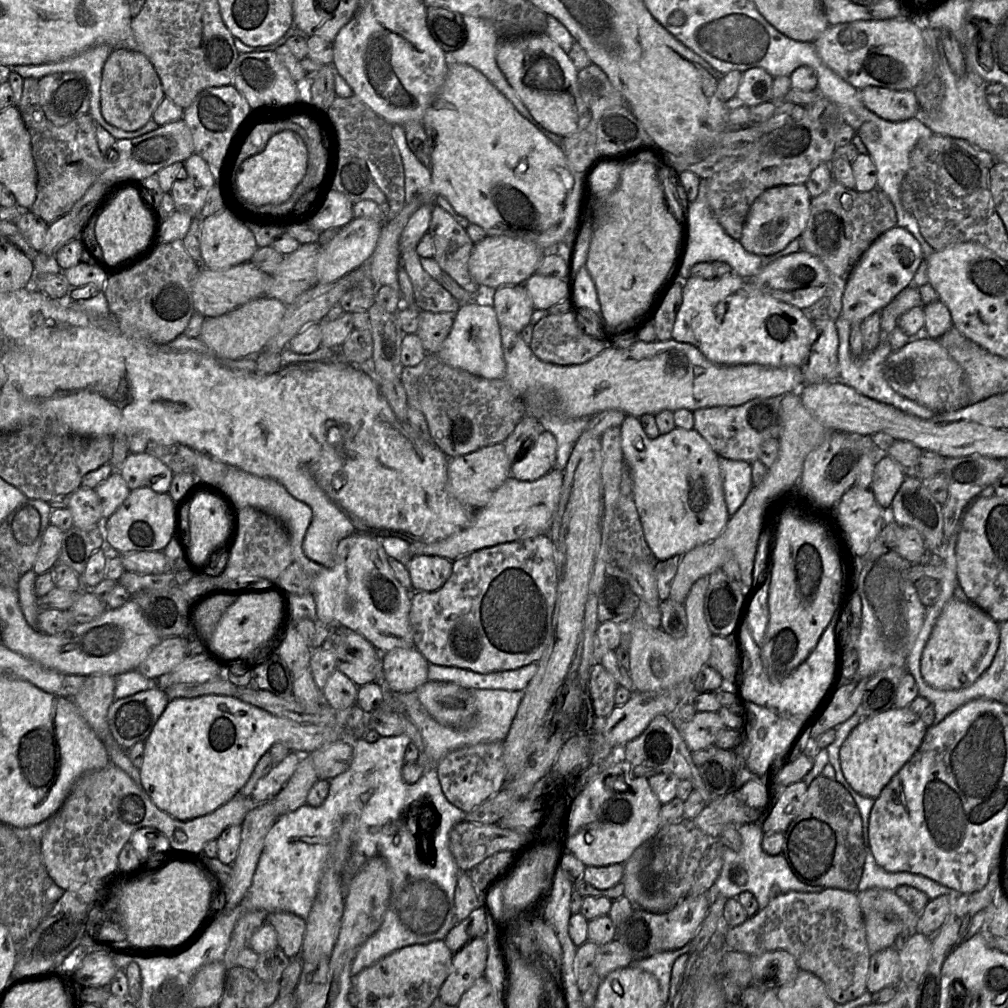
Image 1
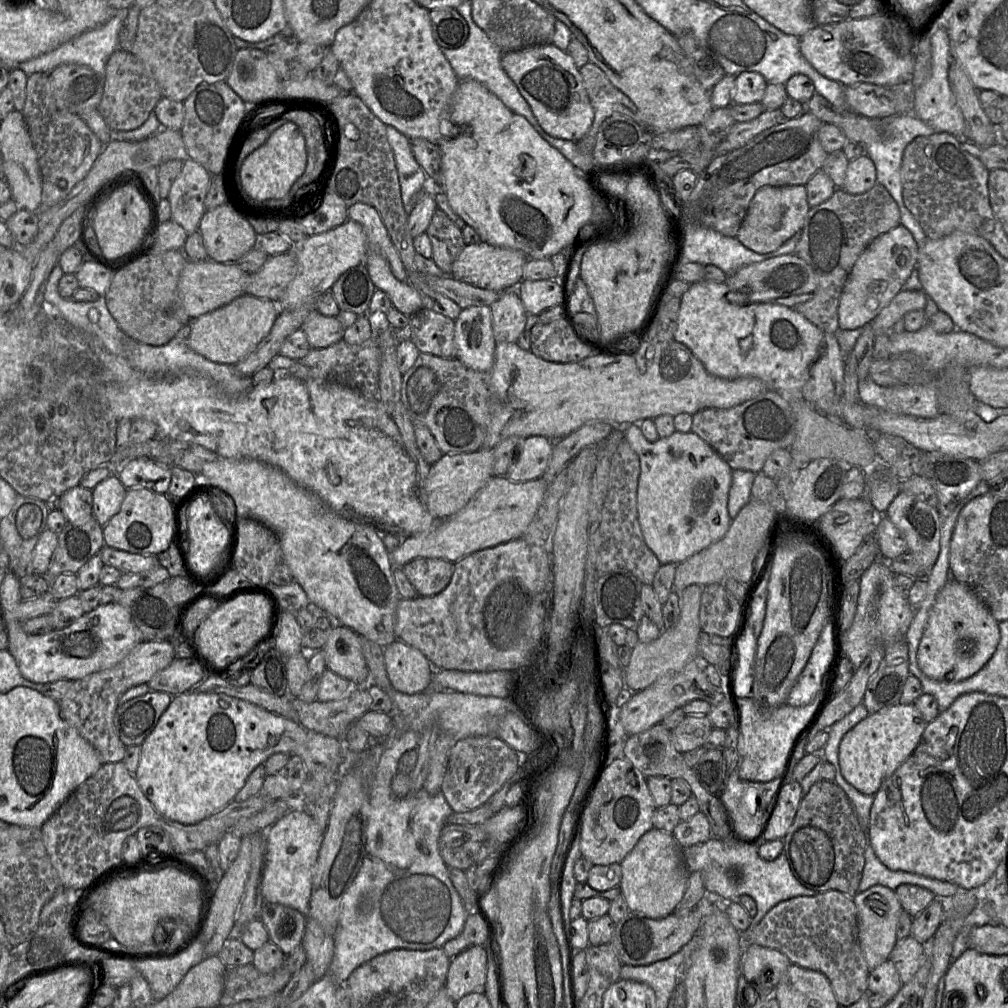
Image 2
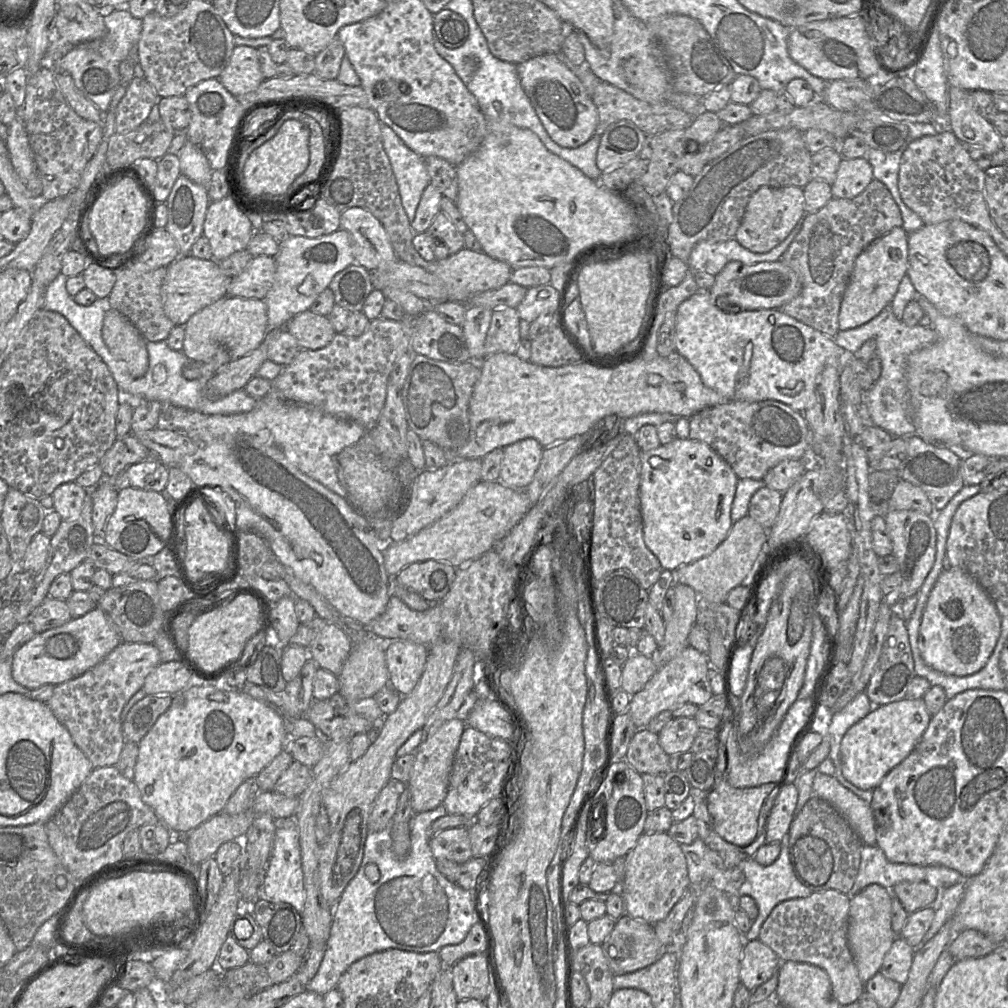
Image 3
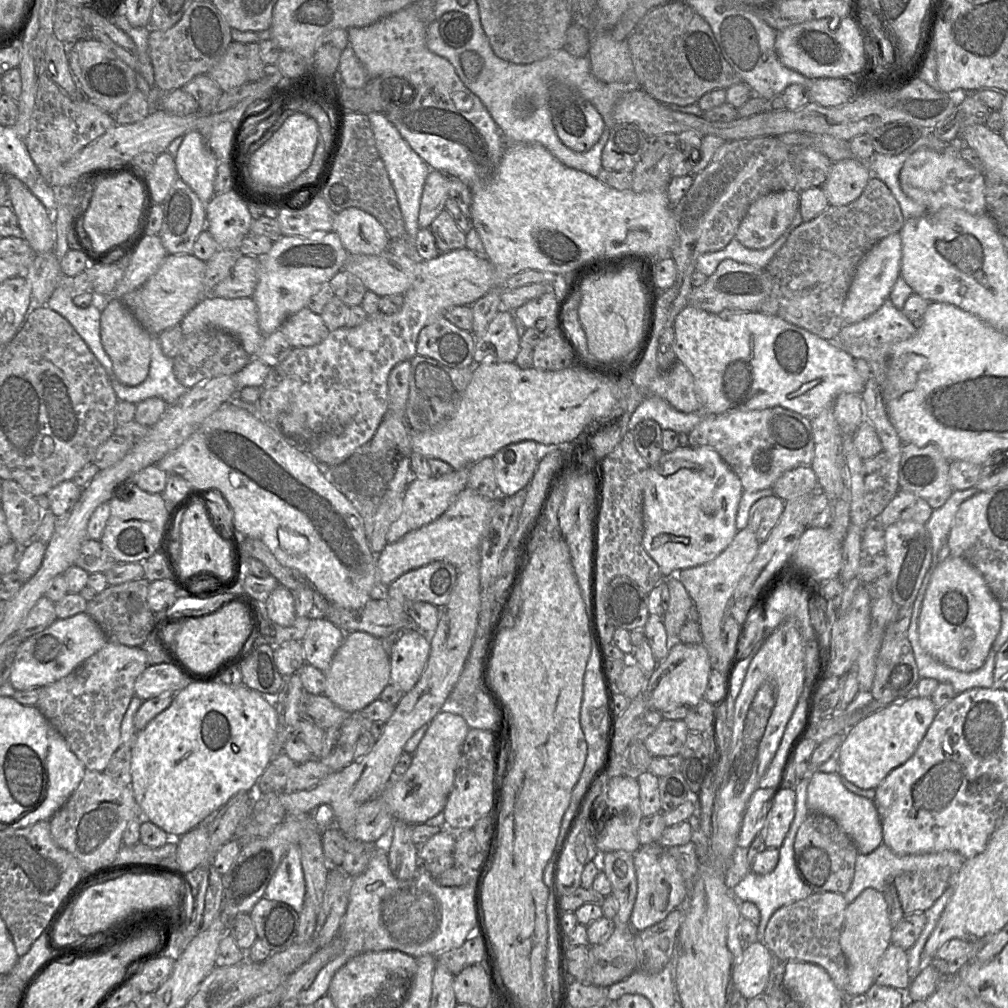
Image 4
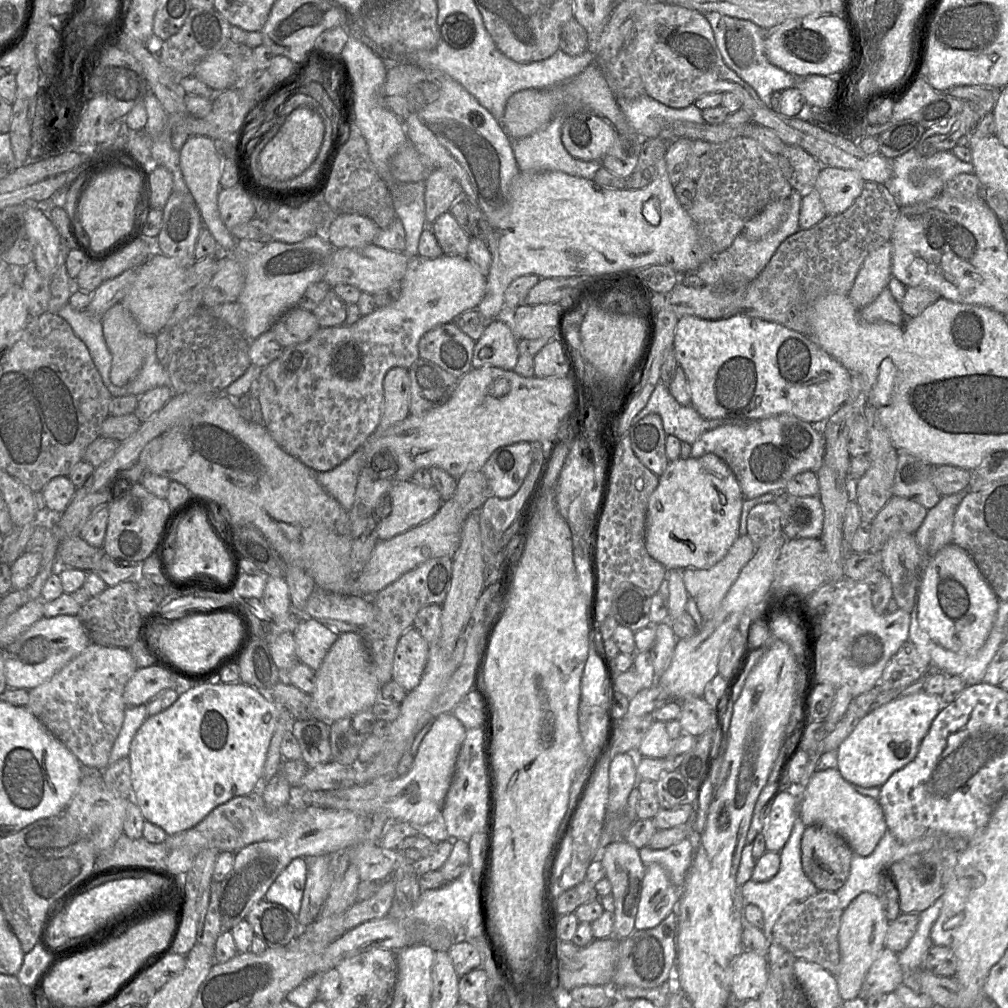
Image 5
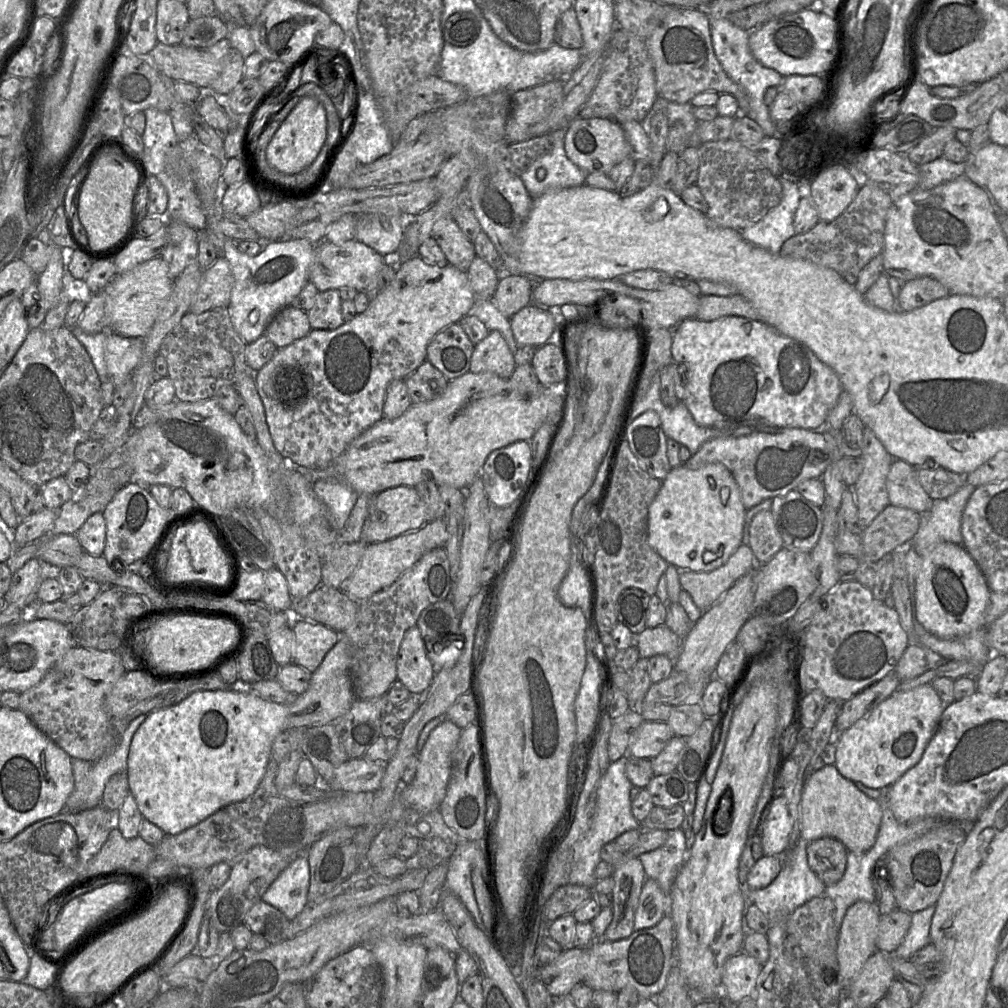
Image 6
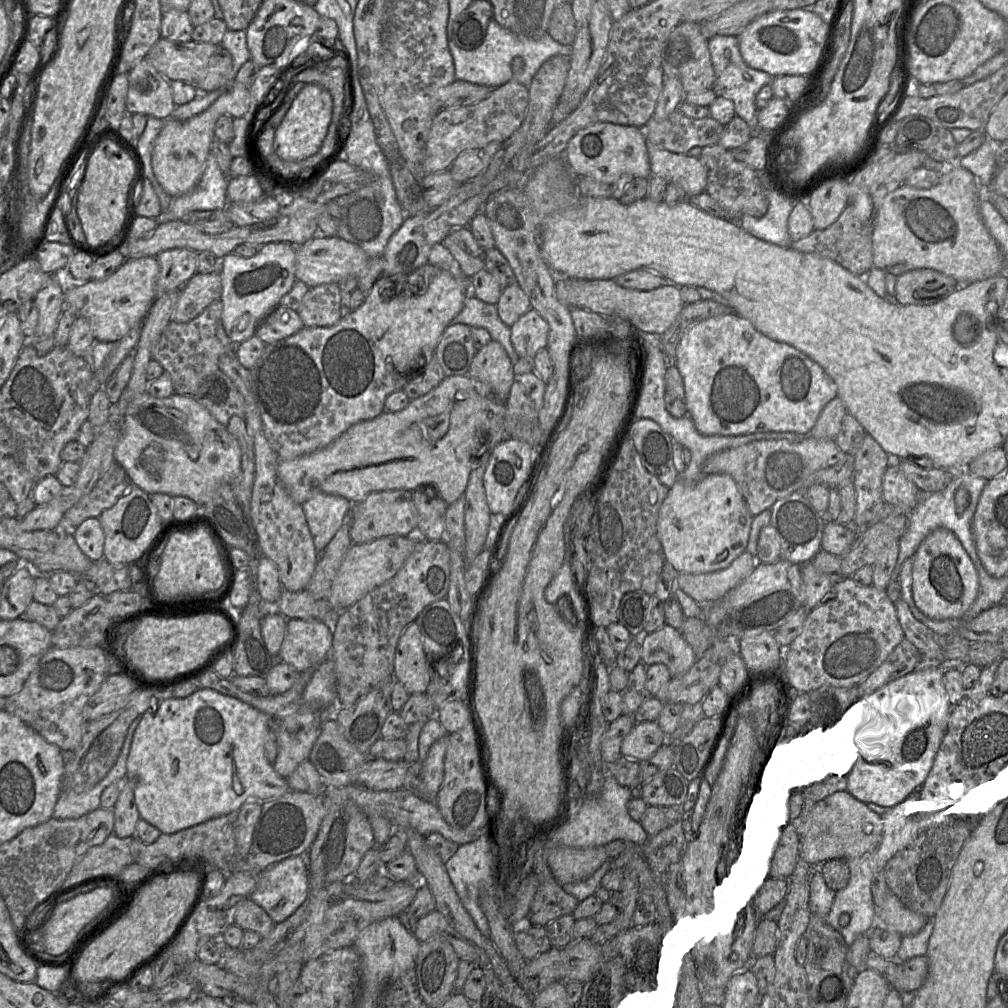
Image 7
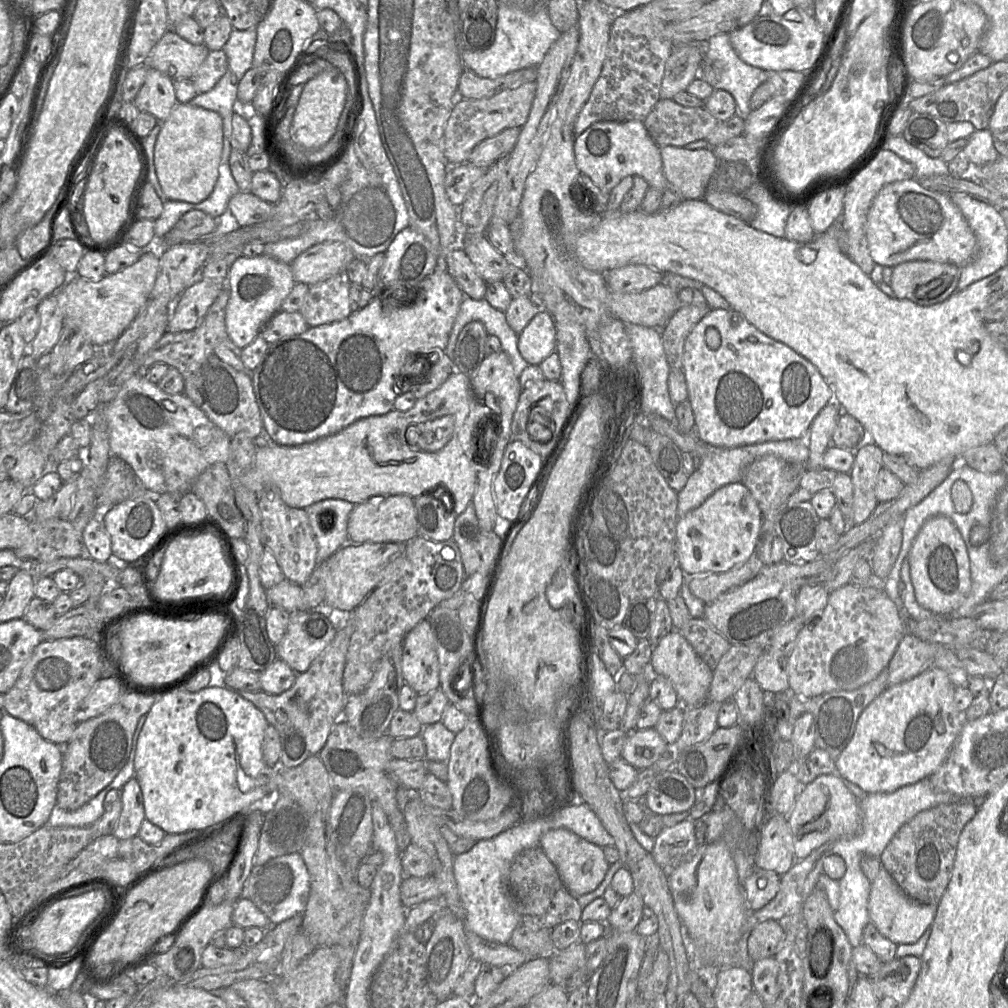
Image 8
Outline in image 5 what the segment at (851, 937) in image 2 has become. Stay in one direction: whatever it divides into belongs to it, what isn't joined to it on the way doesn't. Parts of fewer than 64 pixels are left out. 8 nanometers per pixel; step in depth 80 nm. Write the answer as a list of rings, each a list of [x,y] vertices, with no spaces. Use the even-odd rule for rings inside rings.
[[[819,891],[804,900],[789,904],[773,926],[773,942],[788,949],[798,959],[817,963],[832,975],[840,970],[838,933],[844,910],[834,892]]]

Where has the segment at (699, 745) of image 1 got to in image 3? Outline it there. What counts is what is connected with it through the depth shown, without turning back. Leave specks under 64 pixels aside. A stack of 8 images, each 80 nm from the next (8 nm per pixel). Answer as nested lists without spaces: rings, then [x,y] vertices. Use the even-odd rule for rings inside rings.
[[[694,717],[673,718],[658,733],[659,744],[668,755],[688,752],[700,730]]]

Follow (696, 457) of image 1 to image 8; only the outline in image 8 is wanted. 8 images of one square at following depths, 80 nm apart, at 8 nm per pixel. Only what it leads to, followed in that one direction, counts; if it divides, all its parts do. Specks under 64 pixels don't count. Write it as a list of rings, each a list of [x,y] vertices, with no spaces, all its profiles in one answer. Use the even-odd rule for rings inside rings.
[[[742,482],[730,483],[711,494],[703,504],[676,522],[675,552],[680,569],[690,575],[726,572],[755,552],[762,512]]]

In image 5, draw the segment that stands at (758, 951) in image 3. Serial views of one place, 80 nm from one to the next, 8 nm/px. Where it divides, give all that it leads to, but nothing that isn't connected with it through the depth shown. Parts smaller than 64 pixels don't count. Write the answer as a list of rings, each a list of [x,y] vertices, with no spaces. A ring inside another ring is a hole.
[[[743,950],[732,966],[732,992],[737,1000],[758,999],[766,986],[769,965],[766,955]]]

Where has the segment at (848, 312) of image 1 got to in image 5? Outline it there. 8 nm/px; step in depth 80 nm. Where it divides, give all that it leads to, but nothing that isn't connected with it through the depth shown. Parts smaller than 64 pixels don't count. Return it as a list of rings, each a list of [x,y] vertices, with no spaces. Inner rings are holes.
[[[888,241],[865,258],[848,293],[859,310],[873,302],[888,286],[892,277],[892,251],[892,244]]]

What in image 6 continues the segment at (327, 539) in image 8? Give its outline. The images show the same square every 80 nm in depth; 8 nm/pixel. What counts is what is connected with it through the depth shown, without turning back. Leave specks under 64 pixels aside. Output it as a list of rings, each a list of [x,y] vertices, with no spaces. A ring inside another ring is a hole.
[[[339,479],[317,480],[313,483],[313,491],[326,506],[331,527],[342,530],[358,494]]]

